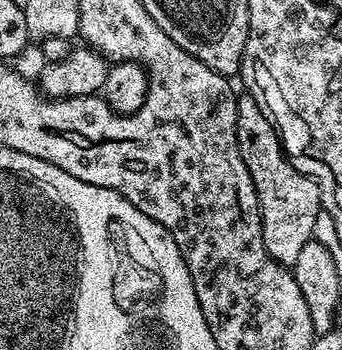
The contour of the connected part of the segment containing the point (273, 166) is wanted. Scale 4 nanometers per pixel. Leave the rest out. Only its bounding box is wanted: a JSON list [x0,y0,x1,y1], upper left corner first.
[237,94,323,268]

